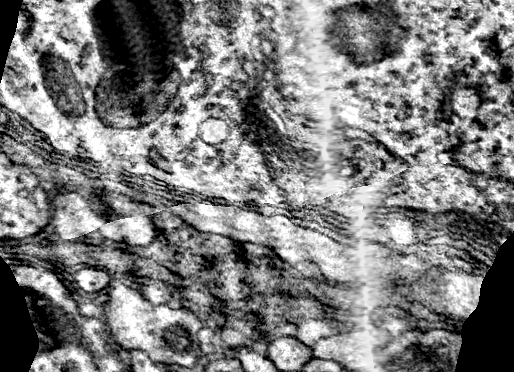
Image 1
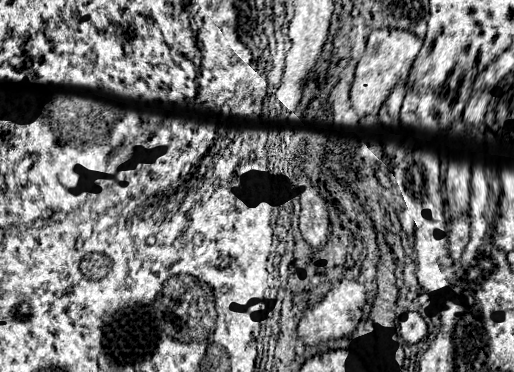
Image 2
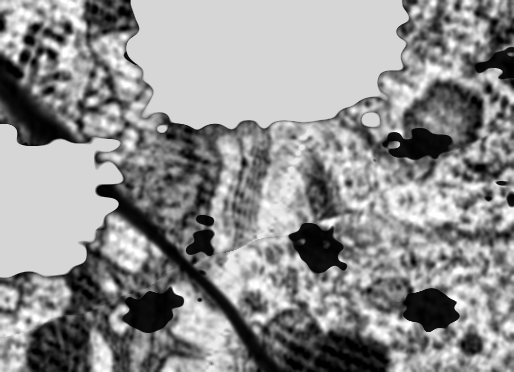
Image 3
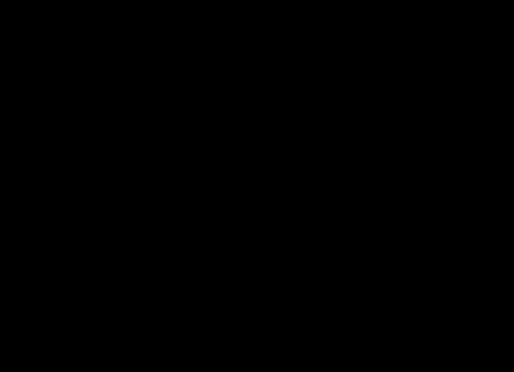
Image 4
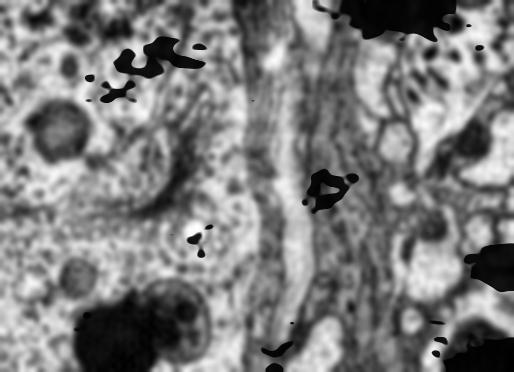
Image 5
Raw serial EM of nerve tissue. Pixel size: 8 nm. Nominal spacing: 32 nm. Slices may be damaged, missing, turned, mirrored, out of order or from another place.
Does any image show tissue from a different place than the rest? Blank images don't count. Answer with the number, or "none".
none

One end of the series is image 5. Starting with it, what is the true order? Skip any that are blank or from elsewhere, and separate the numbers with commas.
5, 1, 3, 2

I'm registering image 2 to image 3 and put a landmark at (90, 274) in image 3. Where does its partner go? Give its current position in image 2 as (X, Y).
(459, 276)

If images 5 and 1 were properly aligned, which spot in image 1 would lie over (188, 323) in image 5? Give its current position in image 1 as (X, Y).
(127, 108)

